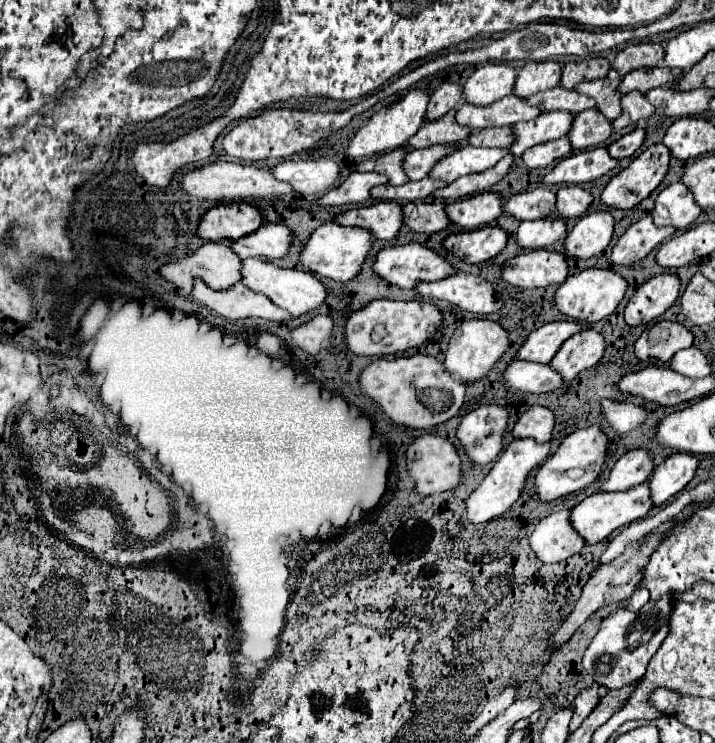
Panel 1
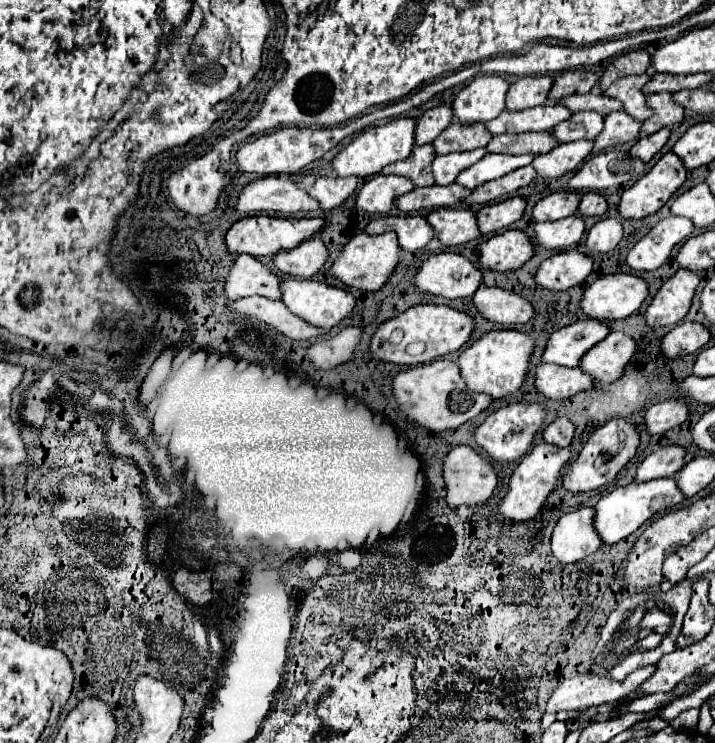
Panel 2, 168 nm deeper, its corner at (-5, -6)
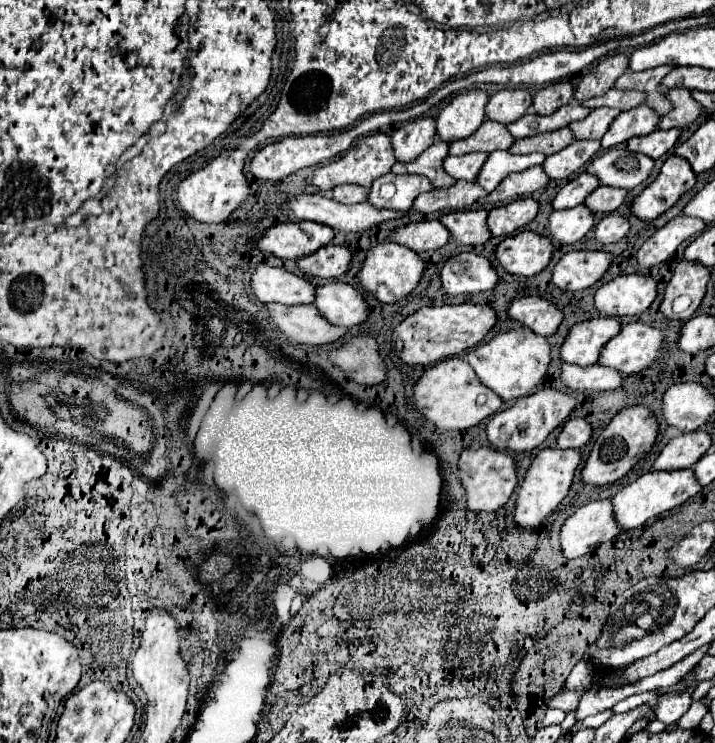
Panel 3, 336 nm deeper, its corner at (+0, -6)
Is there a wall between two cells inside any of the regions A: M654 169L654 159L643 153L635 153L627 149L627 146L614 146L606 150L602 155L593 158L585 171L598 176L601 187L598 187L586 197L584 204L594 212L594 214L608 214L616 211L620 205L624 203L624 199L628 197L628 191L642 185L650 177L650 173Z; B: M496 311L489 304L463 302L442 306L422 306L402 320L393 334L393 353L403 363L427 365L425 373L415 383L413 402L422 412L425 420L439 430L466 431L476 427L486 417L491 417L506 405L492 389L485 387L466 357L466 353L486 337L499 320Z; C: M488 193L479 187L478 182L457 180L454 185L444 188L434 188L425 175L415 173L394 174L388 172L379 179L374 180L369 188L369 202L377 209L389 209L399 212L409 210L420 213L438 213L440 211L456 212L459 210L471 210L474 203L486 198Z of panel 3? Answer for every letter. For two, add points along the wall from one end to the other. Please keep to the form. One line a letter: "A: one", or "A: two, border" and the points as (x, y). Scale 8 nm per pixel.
A: two, border (601, 186), (617, 186), (628, 190)
B: two, border (458, 357), (452, 355), (427, 367)
C: two, border (435, 188), (422, 192), (413, 201), (411, 209)

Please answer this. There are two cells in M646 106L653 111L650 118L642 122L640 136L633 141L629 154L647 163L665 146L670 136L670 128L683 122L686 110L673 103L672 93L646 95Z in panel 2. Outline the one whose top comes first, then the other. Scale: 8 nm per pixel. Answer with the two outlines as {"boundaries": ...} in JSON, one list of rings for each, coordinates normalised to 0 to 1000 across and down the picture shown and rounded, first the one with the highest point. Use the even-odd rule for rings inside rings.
{"boundaries":[[[[915,125],[903,128],[903,143],[913,149],[909,159],[898,164],[895,183],[903,184],[917,179],[924,172],[938,172],[943,167],[955,164],[959,148],[941,139],[940,125]]],[[[924,172],[917,179],[894,184],[885,190],[880,207],[888,213],[898,214],[905,219],[915,209],[930,197],[937,183],[937,172]]]]}

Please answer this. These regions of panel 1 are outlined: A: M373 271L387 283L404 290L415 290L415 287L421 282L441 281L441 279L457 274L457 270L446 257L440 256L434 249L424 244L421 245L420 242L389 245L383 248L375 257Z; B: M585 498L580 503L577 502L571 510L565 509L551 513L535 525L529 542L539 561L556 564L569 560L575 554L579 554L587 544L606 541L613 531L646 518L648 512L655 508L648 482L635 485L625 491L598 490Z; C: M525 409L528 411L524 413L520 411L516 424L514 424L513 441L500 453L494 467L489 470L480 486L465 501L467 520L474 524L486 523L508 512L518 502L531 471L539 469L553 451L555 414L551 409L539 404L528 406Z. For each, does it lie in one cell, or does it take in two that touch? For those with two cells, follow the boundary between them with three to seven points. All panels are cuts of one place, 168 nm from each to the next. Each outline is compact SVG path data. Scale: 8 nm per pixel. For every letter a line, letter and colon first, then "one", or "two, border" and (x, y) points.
A: one
B: two, border (570, 510), (569, 521), (586, 544)
C: two, border (514, 438), (531, 437), (538, 442), (551, 442)

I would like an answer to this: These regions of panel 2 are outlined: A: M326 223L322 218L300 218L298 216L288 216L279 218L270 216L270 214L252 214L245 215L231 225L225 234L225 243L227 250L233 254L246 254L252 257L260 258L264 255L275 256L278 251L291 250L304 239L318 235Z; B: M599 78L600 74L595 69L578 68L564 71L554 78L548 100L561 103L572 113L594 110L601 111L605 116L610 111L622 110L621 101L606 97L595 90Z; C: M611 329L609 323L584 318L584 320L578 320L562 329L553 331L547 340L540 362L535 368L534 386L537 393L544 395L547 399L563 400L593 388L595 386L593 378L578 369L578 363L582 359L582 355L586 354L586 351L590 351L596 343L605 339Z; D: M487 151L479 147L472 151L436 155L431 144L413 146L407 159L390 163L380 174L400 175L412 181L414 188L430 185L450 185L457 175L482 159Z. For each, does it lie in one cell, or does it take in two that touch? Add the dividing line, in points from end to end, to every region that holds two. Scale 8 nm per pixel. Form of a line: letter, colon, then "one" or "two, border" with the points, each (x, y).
A: one
B: two, border (595, 90), (569, 94), (557, 101)
C: two, border (540, 362), (559, 364), (577, 367)
D: two, border (436, 155), (430, 162), (430, 173), (434, 183)

